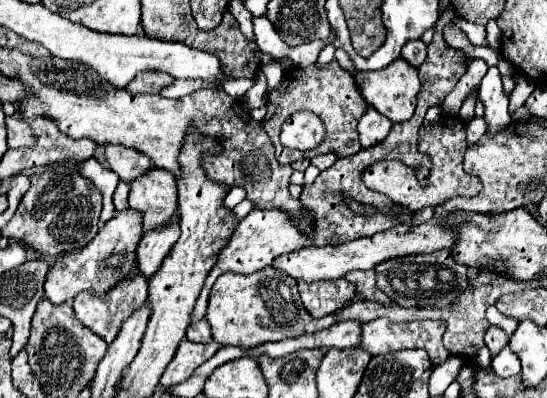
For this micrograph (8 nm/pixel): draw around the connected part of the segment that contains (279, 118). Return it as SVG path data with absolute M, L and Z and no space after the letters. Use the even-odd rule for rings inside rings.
M333 58L325 68L315 68L315 66L307 66L307 68L289 68L283 76L283 82L279 88L275 88L269 96L267 96L267 116L263 120L263 128L269 134L275 150L277 150L277 160L281 164L291 164L295 160L301 158L315 158L319 154L325 152L337 152L339 156L351 156L355 152L359 152L359 142L357 142L357 122L363 116L363 110L367 110L367 102L365 98L359 94L355 80L351 76L349 70L343 70L339 66L339 62ZM301 110L309 110L313 114L317 114L327 130L327 138L321 142L319 148L315 150L307 150L307 152L299 152L299 150L291 150L285 148L279 142L279 132L281 132L281 124L293 114L293 112L301 112Z

